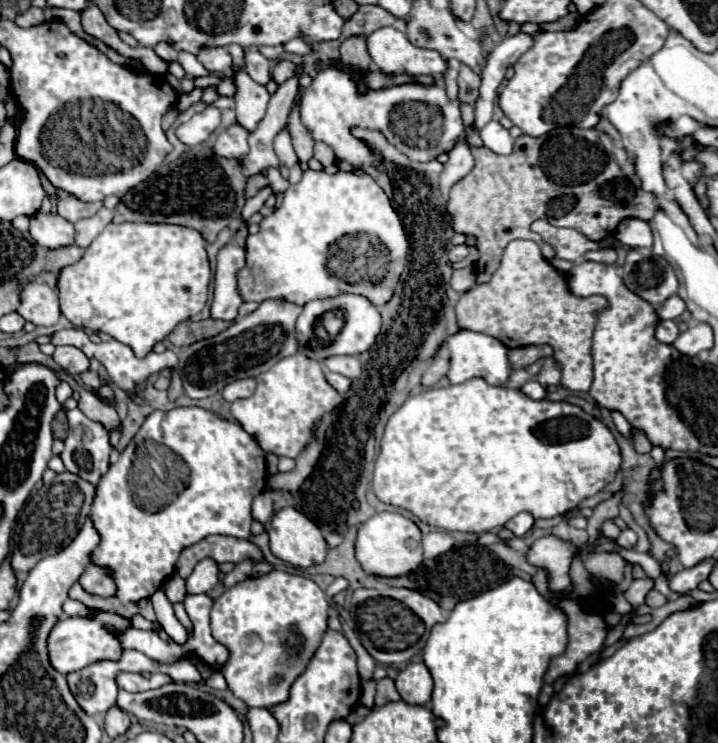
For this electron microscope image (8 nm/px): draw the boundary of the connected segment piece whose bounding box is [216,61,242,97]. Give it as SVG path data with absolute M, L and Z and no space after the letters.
M238 61L238 63L236 63L236 67L228 73L228 77L226 77L226 79L222 79L222 81L218 81L218 83L216 83L218 93L222 93L222 95L226 95L226 97L232 97L232 95L234 95L234 83L232 83L232 79L230 79L230 77L232 77L232 73L234 73L236 69L240 69L240 67L242 67L242 61Z

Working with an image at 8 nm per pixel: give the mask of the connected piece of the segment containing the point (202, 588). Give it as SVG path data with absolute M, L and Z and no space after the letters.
M206 557L194 567L194 573L186 579L186 591L189 594L206 593L216 583L218 583L218 563Z

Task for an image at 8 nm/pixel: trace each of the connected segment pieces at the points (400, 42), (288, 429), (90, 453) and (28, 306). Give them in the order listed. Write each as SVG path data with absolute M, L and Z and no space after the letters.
M382 27L378 31L374 31L372 35L368 35L368 53L372 57L372 61L384 71L384 73L408 73L408 75L438 75L444 73L446 69L446 61L438 51L432 49L420 49L416 45L412 45L404 33L396 31L394 27Z
M300 353L284 357L270 371L260 373L256 383L254 395L234 401L230 409L242 429L256 435L258 445L278 457L298 457L298 453L310 441L314 425L344 401L342 395L326 381L322 365L318 361L308 361L308 357L300 357Z
M68 409L66 417L70 431L64 439L64 451L60 455L64 467L66 471L96 485L108 471L108 431L100 423L90 421L80 409Z
M34 279L28 287L24 287L22 303L16 311L34 325L56 325L60 319L58 291Z

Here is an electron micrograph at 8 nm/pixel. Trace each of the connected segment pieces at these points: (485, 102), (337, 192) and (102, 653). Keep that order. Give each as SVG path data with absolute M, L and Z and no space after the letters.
M518 33L514 37L506 37L488 53L480 71L480 95L474 103L474 129L482 129L492 119L498 85L502 83L506 69L514 65L524 51L528 51L528 45L532 45L532 39L524 37L524 33Z
M304 171L302 181L286 189L280 205L260 221L260 231L246 239L246 265L238 271L238 295L244 301L262 303L282 299L304 307L314 299L328 299L340 293L366 297L374 307L386 305L400 283L408 255L408 237L390 199L370 175Z
M92 609L90 617L68 617L58 621L48 637L48 653L54 669L62 675L80 671L98 661L120 661L122 657L122 633L132 629L132 621L112 611Z

